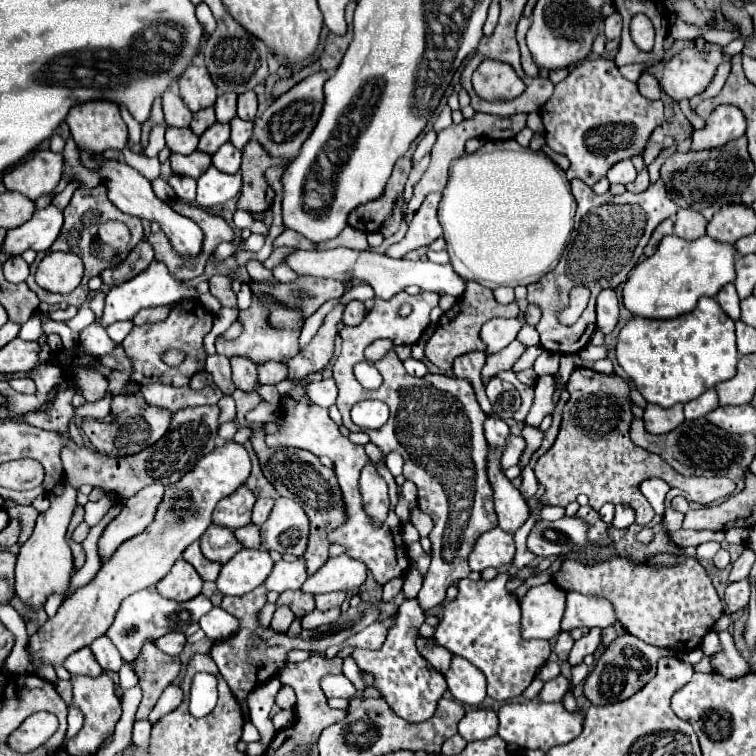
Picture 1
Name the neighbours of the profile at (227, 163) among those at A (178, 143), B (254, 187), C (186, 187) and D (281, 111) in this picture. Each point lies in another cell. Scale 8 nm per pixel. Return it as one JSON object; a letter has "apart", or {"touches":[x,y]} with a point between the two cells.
{"A":"apart","B":{"touches":[241,161]},"C":"apart","D":"apart"}

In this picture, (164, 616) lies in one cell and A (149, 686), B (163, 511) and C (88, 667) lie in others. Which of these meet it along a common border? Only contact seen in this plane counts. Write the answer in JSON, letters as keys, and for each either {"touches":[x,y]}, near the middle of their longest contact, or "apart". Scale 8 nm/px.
{"A":{"touches":[141,651]},"B":{"touches":[122,602]},"C":"apart"}

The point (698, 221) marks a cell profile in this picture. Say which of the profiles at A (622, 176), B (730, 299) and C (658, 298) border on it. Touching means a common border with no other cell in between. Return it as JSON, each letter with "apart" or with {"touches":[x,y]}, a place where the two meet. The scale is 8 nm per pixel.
{"A":"apart","B":"apart","C":{"touches":[688,239]}}

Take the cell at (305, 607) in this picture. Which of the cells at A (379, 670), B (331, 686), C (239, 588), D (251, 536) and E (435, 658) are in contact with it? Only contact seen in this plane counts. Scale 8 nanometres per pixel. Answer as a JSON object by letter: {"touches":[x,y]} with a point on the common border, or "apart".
{"A":"apart","B":"apart","C":"apart","D":"apart","E":"apart"}

